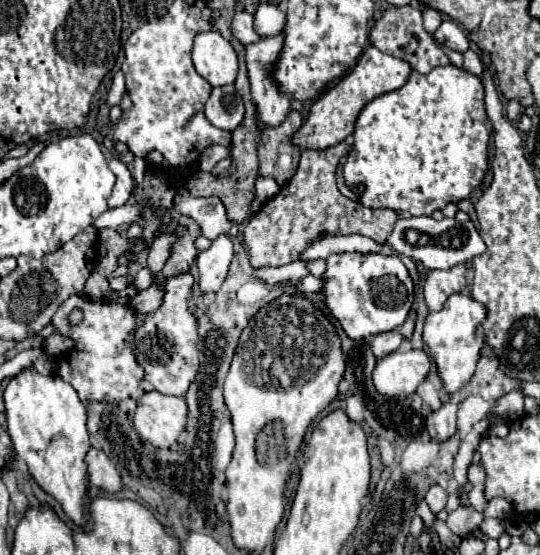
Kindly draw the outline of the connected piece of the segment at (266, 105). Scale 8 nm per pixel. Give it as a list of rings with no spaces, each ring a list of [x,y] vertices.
[[[285,31],[263,39],[261,43],[253,43],[249,47],[245,47],[247,51],[247,69],[249,69],[249,83],[251,83],[251,97],[257,105],[257,121],[259,125],[265,127],[275,127],[281,125],[291,109],[291,99],[279,89],[279,83],[273,77],[273,65],[279,61],[279,55],[283,51],[285,45]]]

